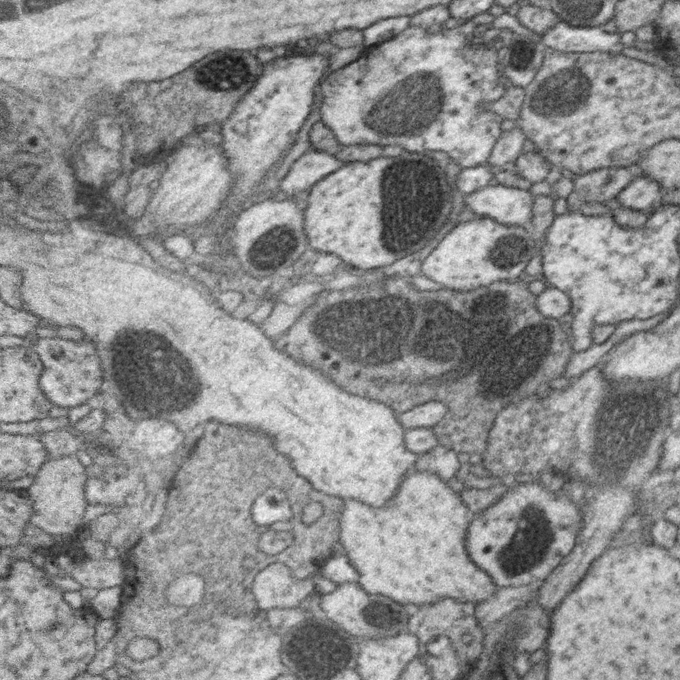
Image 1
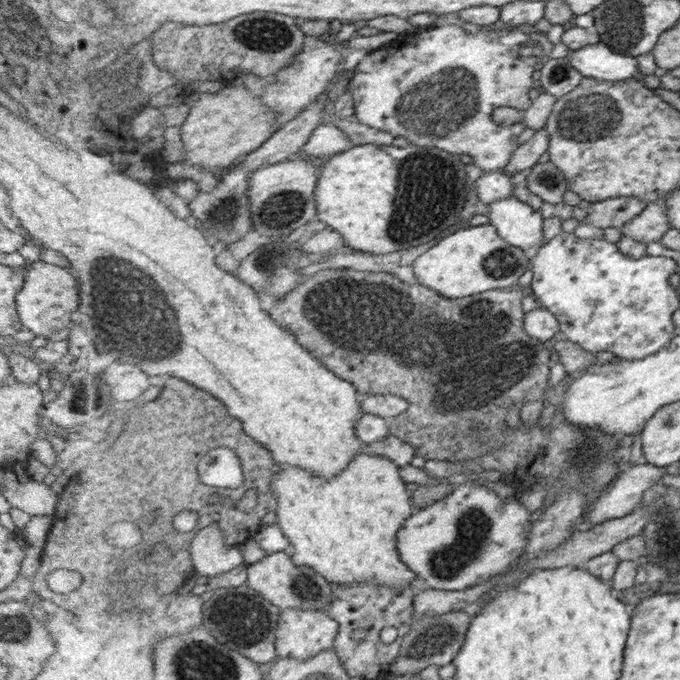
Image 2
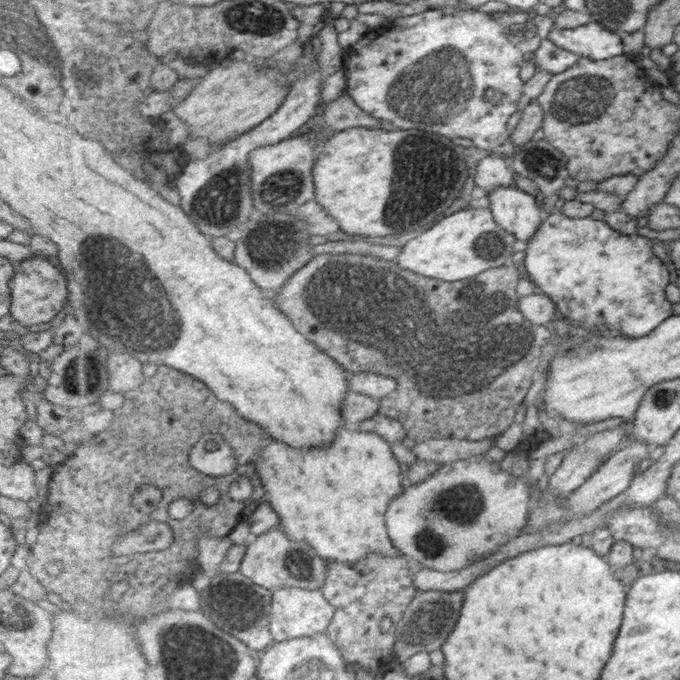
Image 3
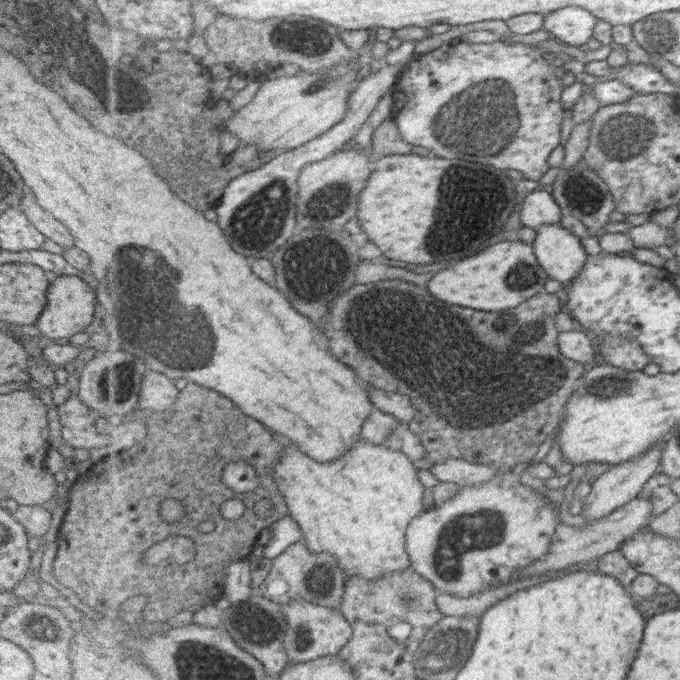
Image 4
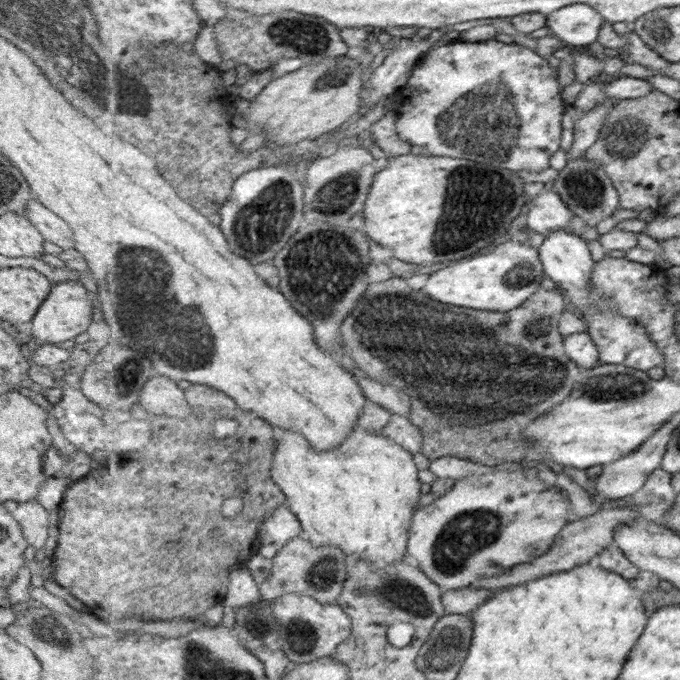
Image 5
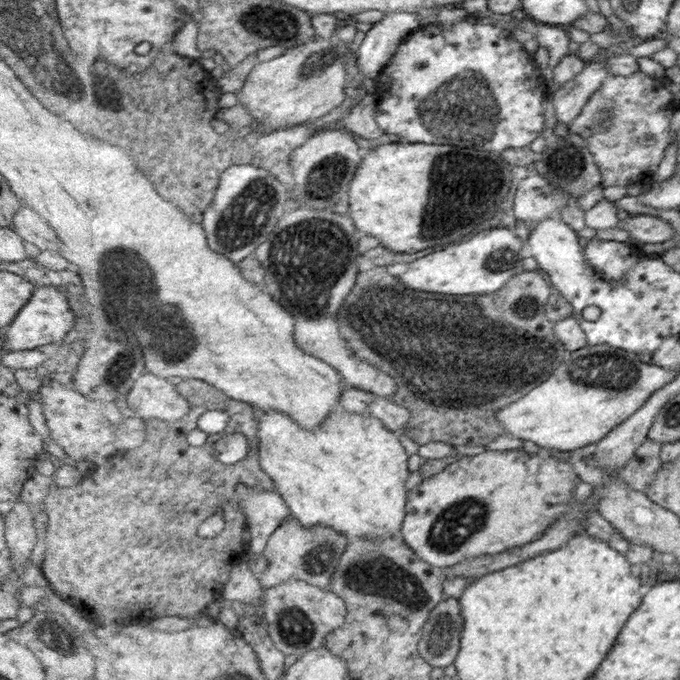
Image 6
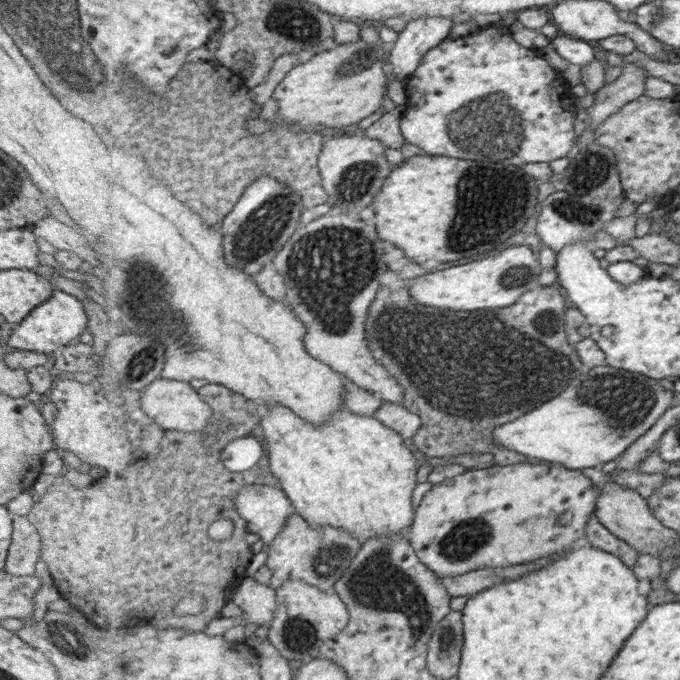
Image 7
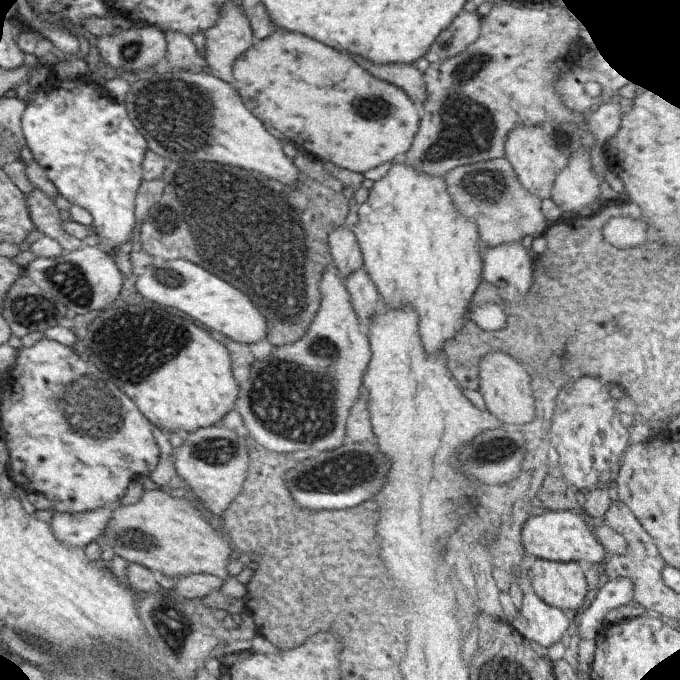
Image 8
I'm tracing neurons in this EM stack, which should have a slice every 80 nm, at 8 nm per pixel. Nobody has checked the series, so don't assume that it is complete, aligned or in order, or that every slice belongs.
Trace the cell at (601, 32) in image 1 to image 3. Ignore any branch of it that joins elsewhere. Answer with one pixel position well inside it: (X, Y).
(593, 41)

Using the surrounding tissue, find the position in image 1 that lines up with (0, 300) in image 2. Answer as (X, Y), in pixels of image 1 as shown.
(22, 385)

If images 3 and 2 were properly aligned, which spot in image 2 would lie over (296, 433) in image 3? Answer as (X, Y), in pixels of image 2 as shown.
(303, 449)

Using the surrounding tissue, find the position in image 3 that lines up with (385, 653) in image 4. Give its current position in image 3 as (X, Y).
(368, 627)

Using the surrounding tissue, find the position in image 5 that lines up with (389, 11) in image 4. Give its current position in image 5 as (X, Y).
(389, 11)

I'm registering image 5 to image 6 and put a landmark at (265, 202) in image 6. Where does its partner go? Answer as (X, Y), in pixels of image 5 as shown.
(285, 209)

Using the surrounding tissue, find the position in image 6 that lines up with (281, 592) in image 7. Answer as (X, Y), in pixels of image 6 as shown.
(275, 584)

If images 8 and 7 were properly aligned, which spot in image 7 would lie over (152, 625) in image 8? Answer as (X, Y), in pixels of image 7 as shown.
(302, 1)

